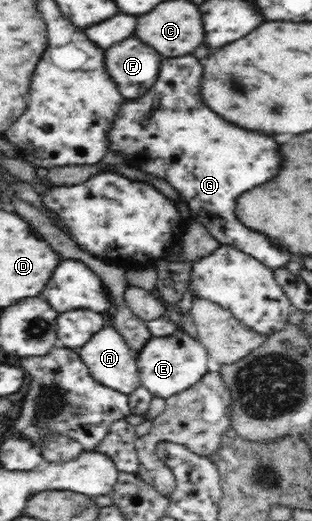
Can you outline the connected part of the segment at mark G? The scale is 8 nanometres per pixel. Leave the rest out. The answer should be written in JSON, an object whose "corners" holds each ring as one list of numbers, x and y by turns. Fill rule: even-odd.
{"corners":[[192,56,164,58,160,64,157,80,152,86,144,94,128,99,118,106,118,112,114,114,114,118,110,120,104,132,107,143,106,153,112,151,122,156,124,163,128,163,134,170,154,178,162,178,166,184,170,184,178,192,178,198,188,204,189,221,200,223,219,245,231,246,245,252,270,270,282,268,294,257,276,250,264,236,252,233,234,215,234,200,242,192,264,184,268,178,272,178,272,174,276,174,280,164,280,158,276,154,276,142,262,134,244,132,228,122,222,122,222,118,212,114,206,105,200,102,200,94,198,94,200,74,202,74,202,66]]}

